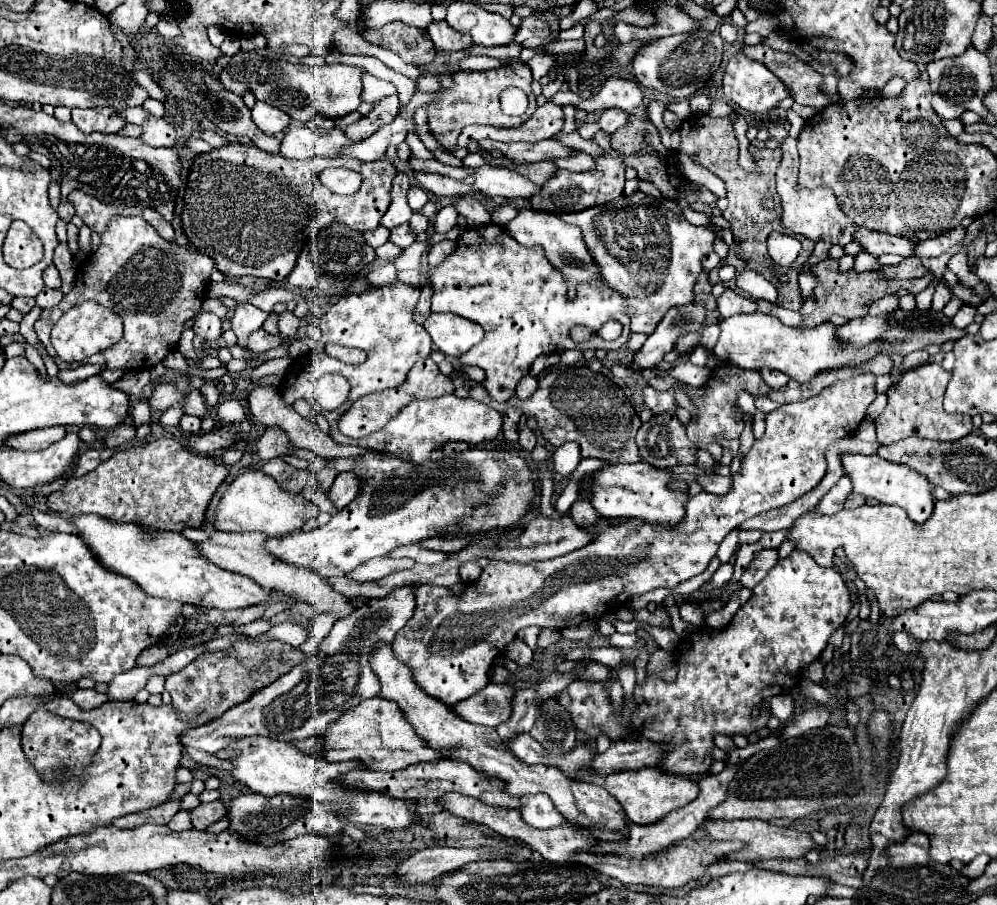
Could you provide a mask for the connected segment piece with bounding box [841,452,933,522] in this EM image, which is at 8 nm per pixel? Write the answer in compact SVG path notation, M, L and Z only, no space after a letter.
M841 454L841 464L845 470L845 476L853 482L853 492L861 494L865 498L875 498L881 504L897 504L901 506L911 520L925 522L933 512L933 486L915 470L883 460L879 456L863 456L863 454Z

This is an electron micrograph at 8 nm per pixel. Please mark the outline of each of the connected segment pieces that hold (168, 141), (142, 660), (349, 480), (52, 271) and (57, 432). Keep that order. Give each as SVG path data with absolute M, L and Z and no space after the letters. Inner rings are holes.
M149 116L141 124L141 128L143 128L143 134L139 138L151 146L173 146L175 144L175 128L167 124L163 118Z
M158 644L144 650L136 660L136 666L153 666L168 656L167 646Z
M341 472L335 476L331 488L327 490L327 498L333 502L335 510L343 510L357 496L357 490L359 490L357 476L351 472Z
M49 266L43 272L43 280L45 280L45 286L49 286L49 288L61 288L61 278L59 278L59 272L55 266Z
M55 426L55 428L39 428L39 430L31 430L31 432L23 432L17 434L13 438L7 440L7 446L15 448L15 450L43 450L55 442L59 442L63 436L67 434L65 426Z

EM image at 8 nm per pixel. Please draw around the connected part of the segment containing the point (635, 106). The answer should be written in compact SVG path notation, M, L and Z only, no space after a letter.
M613 76L609 78L603 88L590 99L583 99L568 90L559 91L554 95L552 102L560 105L576 105L587 113L603 112L609 108L621 108L631 116L639 116L641 120L648 120L647 106L643 106L643 92L641 88L627 78Z

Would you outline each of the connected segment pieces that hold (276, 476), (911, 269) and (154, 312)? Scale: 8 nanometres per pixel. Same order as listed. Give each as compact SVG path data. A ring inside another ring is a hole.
M273 458L273 460L265 462L261 472L271 476L283 490L287 490L291 494L299 494L307 486L307 480L309 480L309 472L307 470L291 468L281 458Z
M905 258L901 264L897 266L883 266L877 270L879 276L887 278L887 280L907 280L907 278L921 278L927 276L929 270L915 258Z
M113 216L111 222L107 222L107 230L99 236L101 244L85 262L81 262L75 286L57 306L41 312L34 325L35 332L60 370L85 364L97 364L109 370L151 368L177 348L185 322L199 312L215 262L193 248L181 248L175 242L163 240L155 228L139 216ZM85 300L95 300L119 314L125 334L121 344L115 344L81 363L67 364L59 359L51 344L51 328L67 310Z

